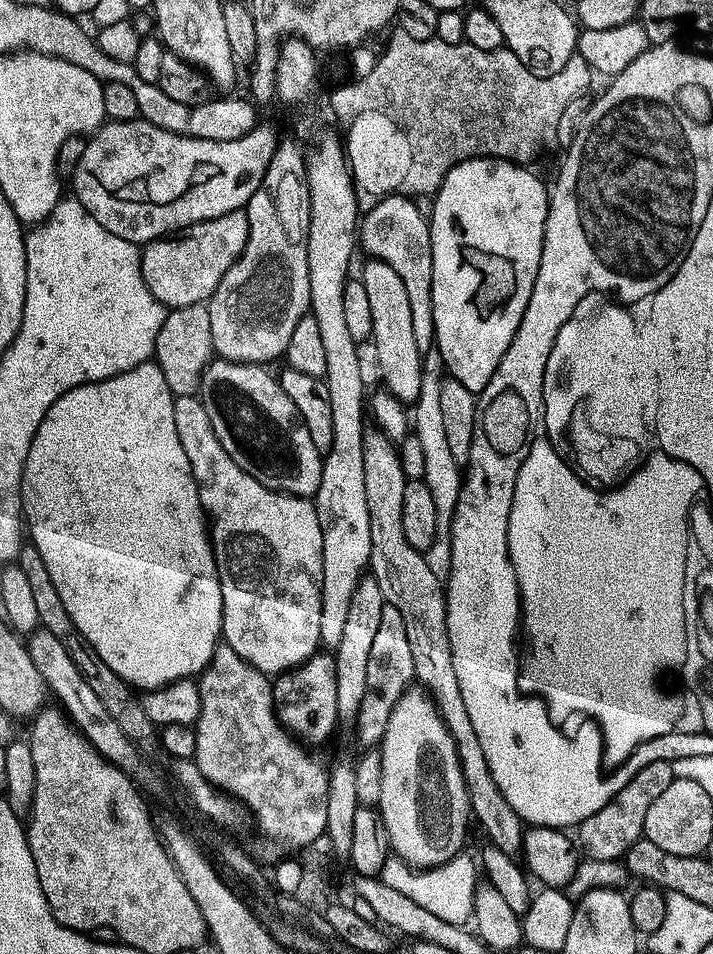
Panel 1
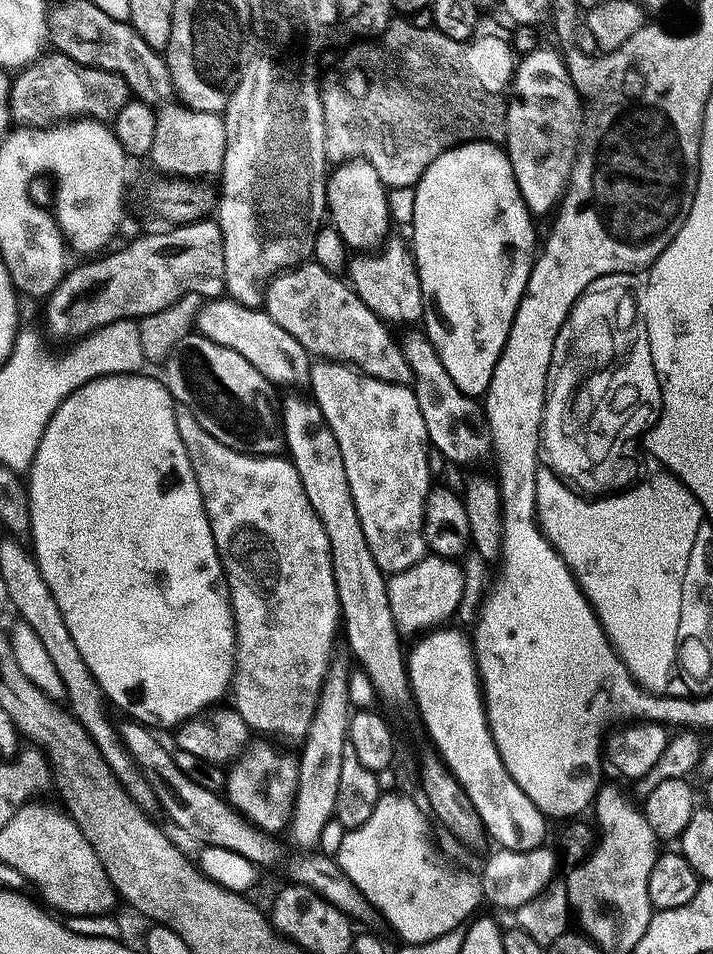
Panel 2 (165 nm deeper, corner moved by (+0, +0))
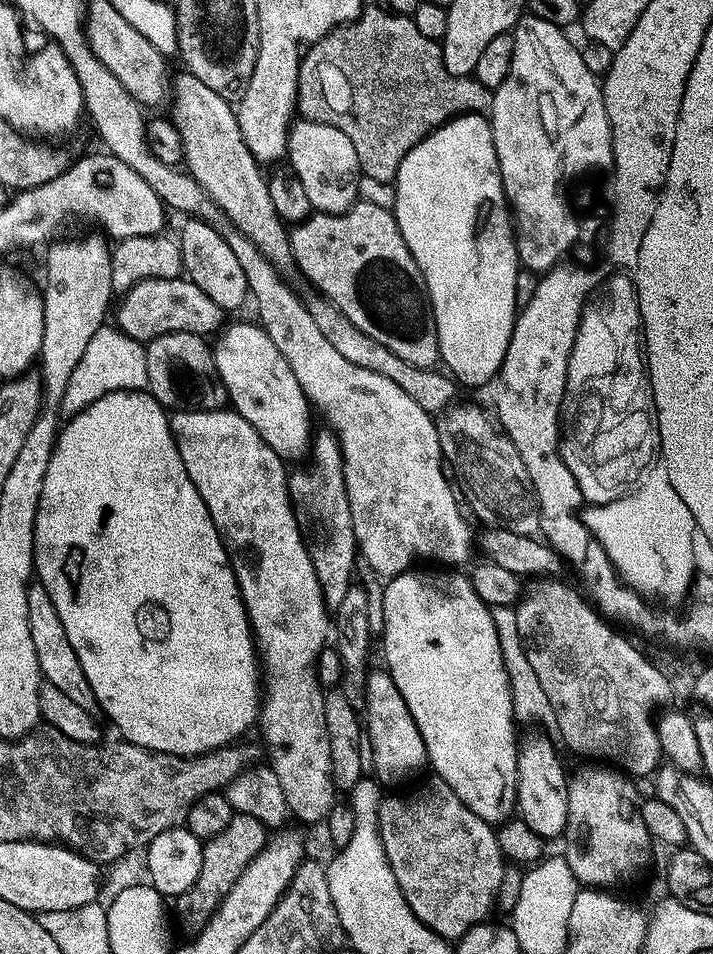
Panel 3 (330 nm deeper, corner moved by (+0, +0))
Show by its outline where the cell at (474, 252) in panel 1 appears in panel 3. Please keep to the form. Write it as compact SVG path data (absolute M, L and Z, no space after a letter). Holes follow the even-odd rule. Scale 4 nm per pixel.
M484 114L457 116L455 120L449 120L447 124L441 126L437 132L430 133L417 148L410 150L410 154L404 159L402 166L398 170L394 187L396 187L396 204L394 203L396 221L402 230L402 238L406 238L406 246L410 246L410 254L414 254L414 258L422 270L424 281L428 287L428 296L432 300L432 313L436 315L438 338L440 339L440 358L443 367L463 387L465 384L468 388L480 388L483 384L490 383L491 380L493 383L499 377L502 366L506 362L506 354L513 351L514 348L512 335L516 329L516 321L518 319L516 291L520 288L522 265L520 255L516 249L514 216L510 211L508 195L504 192L504 176L500 173L498 150L494 146L491 119Z

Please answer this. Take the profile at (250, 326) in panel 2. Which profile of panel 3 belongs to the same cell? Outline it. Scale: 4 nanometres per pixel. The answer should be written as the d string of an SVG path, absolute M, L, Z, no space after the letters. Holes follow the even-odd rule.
M188 278L179 280L147 280L136 284L123 297L120 304L119 331L145 346L171 332L185 332L195 336L211 337L226 324L226 312L217 302L203 293Z

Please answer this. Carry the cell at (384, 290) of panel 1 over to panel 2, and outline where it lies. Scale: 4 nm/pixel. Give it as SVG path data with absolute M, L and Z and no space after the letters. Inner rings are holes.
M352 158L328 178L328 216L349 249L374 252L387 243L390 232L388 189L366 158Z

